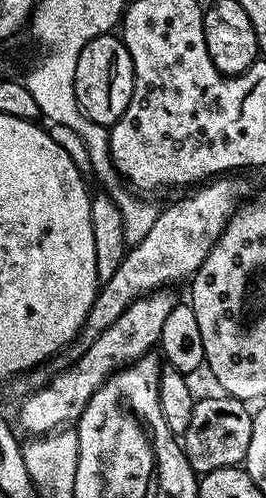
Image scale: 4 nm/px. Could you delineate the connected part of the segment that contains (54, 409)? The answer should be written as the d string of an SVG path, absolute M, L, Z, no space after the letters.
M164 288L129 304L129 308L125 308L125 312L121 312L121 316L117 316L117 320L109 324L109 328L105 328L105 332L101 332L101 336L97 336L93 344L89 344L89 352L85 352L85 356L81 356L77 364L65 368L65 372L56 374L48 386L22 399L18 403L18 429L23 429L27 436L42 436L74 427L81 412L85 412L85 404L89 404L93 392L97 392L97 388L105 384L110 374L130 366L138 358L144 358L158 347L161 328L165 325L169 312L173 312L177 305L177 298L171 293L170 289Z

